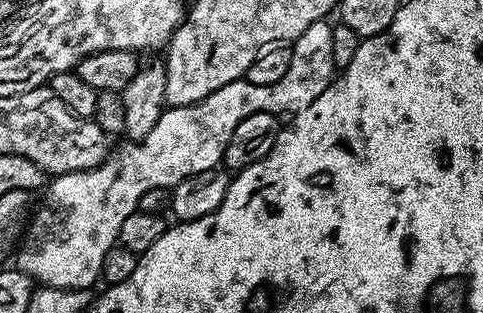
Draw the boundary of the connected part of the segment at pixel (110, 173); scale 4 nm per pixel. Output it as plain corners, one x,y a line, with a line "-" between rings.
323,19
312,23
312,27
308,27
308,31
304,31
304,35
293,42
292,67
288,67
288,75
284,75
284,79
271,85
257,85
245,79
233,81
220,87
220,91
212,91
212,95
194,105
167,107
162,110
156,127
148,131
144,140
126,139
123,145
115,144
106,158
88,171
57,174
45,186
46,198
39,209
37,206
33,210
16,250
17,269
34,278
35,282
52,289
90,289
93,281
97,282
102,276
104,255
108,255
110,248
118,244
118,232
124,219
139,212
138,200
146,191
153,188
159,191
173,190
174,186
200,171
219,168
223,164
222,156
228,147
228,139
232,139
232,131
236,131
236,123
240,123
240,119
248,119
248,115
257,113
296,114
311,105
330,86
336,76
332,51
333,29
334,25

